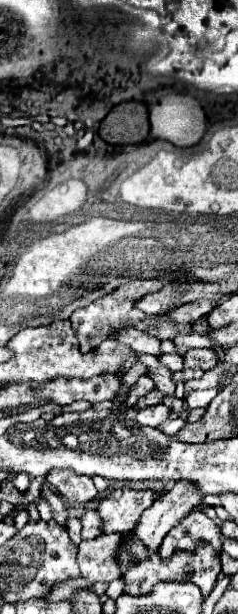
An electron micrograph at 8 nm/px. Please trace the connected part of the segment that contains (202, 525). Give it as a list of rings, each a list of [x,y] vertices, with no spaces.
[[[194,509],[194,513],[190,513],[190,517],[186,517],[180,525],[176,525],[166,535],[166,541],[162,541],[158,553],[162,559],[168,559],[168,557],[172,557],[174,551],[194,553],[196,547],[202,543],[212,545],[216,553],[222,551],[220,529],[200,509]]]

